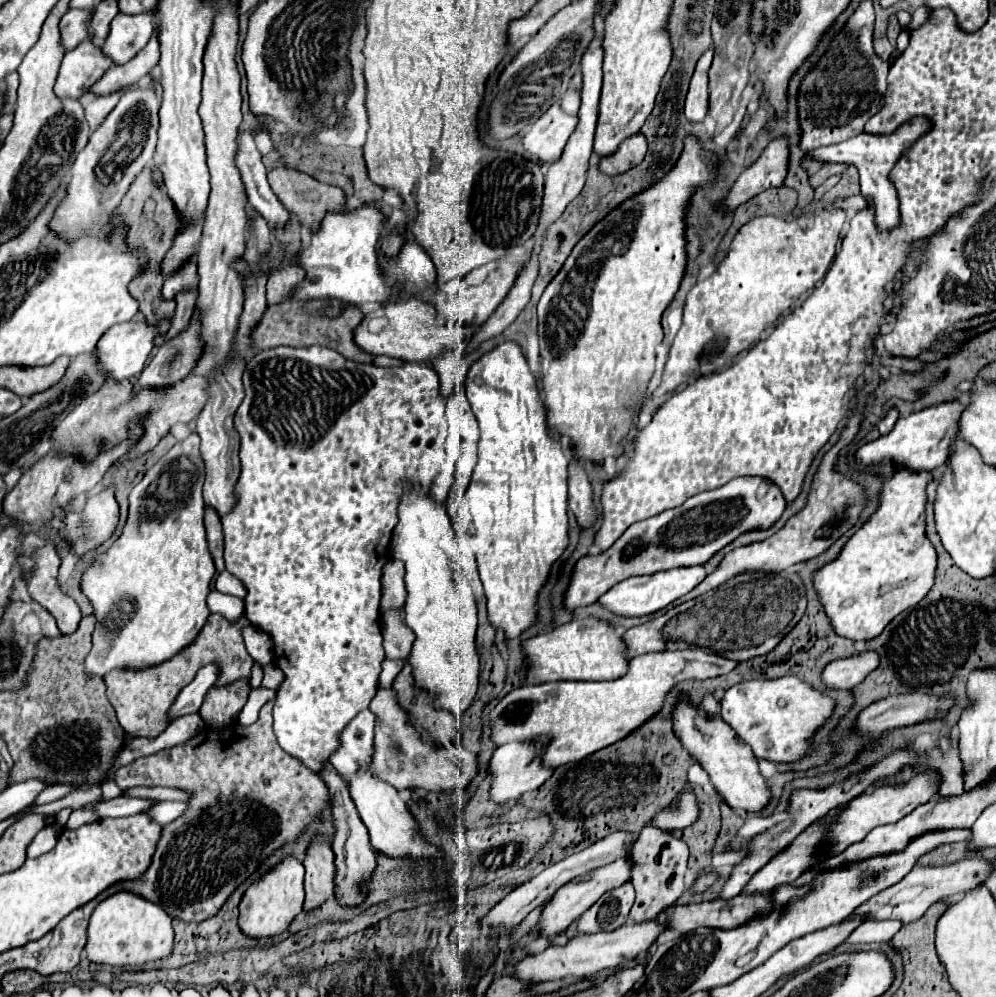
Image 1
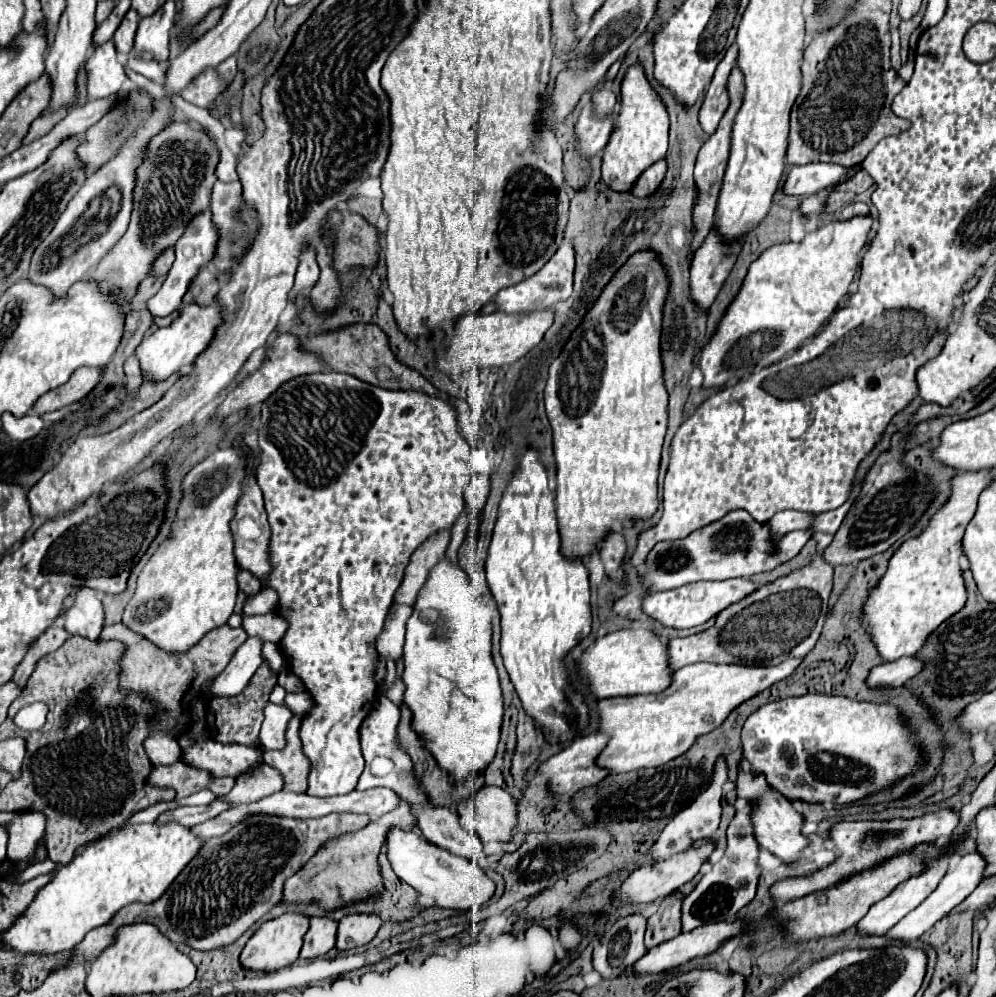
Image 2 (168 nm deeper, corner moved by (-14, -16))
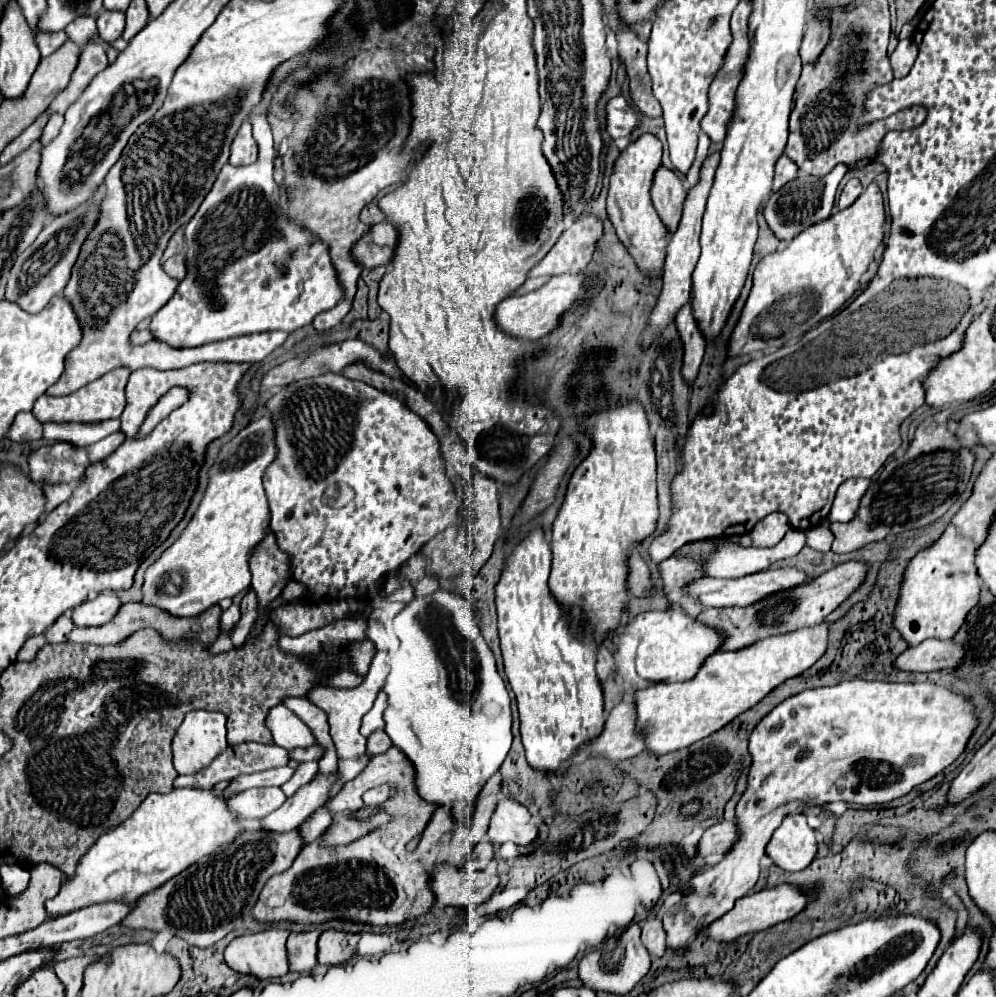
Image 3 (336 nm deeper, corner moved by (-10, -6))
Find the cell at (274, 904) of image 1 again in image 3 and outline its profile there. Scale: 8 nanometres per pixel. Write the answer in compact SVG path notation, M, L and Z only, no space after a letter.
M271 928L267 932L259 932L259 934L251 934L251 936L239 936L225 948L225 964L239 974L251 974L259 980L281 978L289 970L287 950L285 950L287 936L289 936L289 932L279 930L279 928Z

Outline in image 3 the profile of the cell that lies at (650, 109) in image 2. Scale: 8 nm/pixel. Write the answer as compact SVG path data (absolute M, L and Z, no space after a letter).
M643 134L633 144L629 144L615 162L607 196L607 214L617 232L617 238L621 238L623 246L635 260L639 272L645 274L647 278L663 276L661 272L669 244L665 224L661 222L651 202L651 178L655 176L655 170L659 166L661 166L661 142L651 134Z

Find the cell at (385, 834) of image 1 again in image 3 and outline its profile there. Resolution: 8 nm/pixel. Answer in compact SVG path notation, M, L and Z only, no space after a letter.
M439 866L431 880L437 904L455 906L461 910L479 908L491 898L497 886L499 886L497 874L487 874L487 872L469 874L453 866Z

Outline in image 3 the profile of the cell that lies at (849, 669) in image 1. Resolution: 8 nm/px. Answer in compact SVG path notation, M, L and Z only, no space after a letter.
M931 638L907 648L895 660L895 666L905 672L935 672L955 668L959 662L963 662L963 646L955 646L953 640Z

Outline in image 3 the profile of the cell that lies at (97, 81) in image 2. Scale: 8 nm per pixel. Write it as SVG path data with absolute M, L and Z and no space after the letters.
M103 10L97 16L97 30L99 30L101 38L107 42L117 40L123 34L123 26L125 26L125 12Z

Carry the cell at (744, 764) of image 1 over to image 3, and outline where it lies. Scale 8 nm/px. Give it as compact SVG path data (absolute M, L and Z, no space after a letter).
M791 814L781 822L781 828L773 832L767 844L767 856L775 866L787 872L805 870L817 854L817 836L809 828L803 814Z

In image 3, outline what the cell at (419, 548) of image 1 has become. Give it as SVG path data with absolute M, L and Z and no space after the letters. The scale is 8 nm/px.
M437 590L431 596L411 600L391 622L401 644L411 648L411 656L393 656L389 662L389 676L383 686L387 694L385 734L413 762L417 794L429 804L447 808L453 820L463 824L475 812L479 790L501 768L513 742L511 700L505 682L495 668L493 652L481 636L471 604L463 596Z

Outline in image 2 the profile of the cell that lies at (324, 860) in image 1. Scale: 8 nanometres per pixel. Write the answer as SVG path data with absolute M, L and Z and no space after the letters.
M313 916L311 928L305 934L305 944L301 948L301 958L317 958L335 946L337 920L327 916Z

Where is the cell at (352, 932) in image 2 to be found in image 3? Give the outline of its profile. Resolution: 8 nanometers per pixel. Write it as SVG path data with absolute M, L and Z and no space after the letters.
M325 930L319 936L319 964L337 966L347 962L357 948L359 934L345 934L335 930Z

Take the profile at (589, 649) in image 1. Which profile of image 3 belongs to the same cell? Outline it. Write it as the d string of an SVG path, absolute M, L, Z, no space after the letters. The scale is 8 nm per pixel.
M683 610L665 612L643 612L623 634L611 638L613 658L617 674L637 688L647 688L657 682L685 682L697 674L697 668L707 656L715 654L725 642L725 636L707 624L697 622L697 618L685 614Z

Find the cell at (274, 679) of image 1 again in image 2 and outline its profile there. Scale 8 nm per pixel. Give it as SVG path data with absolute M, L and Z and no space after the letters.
M303 690L303 692L289 692L285 696L285 704L289 706L289 710L293 714L305 714L311 708L311 696Z

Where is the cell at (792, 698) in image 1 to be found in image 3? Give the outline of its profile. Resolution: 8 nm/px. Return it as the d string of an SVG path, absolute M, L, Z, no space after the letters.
M857 678L857 680L847 680L847 682L841 682L841 684L835 684L835 686L827 686L827 688L805 690L805 692L795 694L795 696L787 698L785 702L781 702L771 714L767 714L767 718L763 718L755 726L755 730L749 736L749 752L753 756L753 762L751 762L751 770L749 770L747 790L741 796L739 804L737 804L737 810L735 810L737 812L735 824L739 828L739 842L733 846L733 850L727 854L727 858L721 860L719 864L715 864L709 872L693 876L691 882L689 882L689 892L685 892L685 890L673 892L673 894L667 896L667 900L661 906L659 916L661 916L661 922L663 922L663 930L667 934L667 948L673 954L685 954L689 950L689 944L699 936L699 932L705 926L709 926L711 922L715 922L717 918L727 914L735 906L737 898L743 898L749 890L753 890L753 886L759 880L759 862L765 856L765 846L767 846L767 842L771 840L771 834L779 828L779 822L785 816L793 814L795 810L799 810L803 806L823 806L823 804L829 804L829 802L837 802L837 800L867 806L867 804L887 804L887 802L891 802L895 798L901 798L901 796L909 794L915 786L931 780L933 776L941 774L947 766L951 766L961 756L961 752L965 750L965 746L967 746L969 738L973 736L977 724L979 724L979 718L977 718L975 706L969 702L969 698L963 692L955 692L955 690L949 690L947 686L937 686L937 684L909 684L909 682L897 684L897 682L871 682L871 680Z

